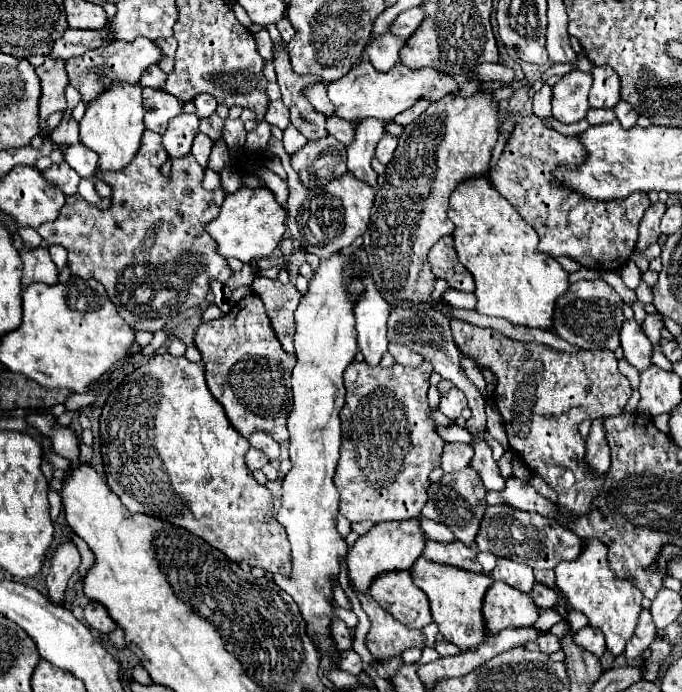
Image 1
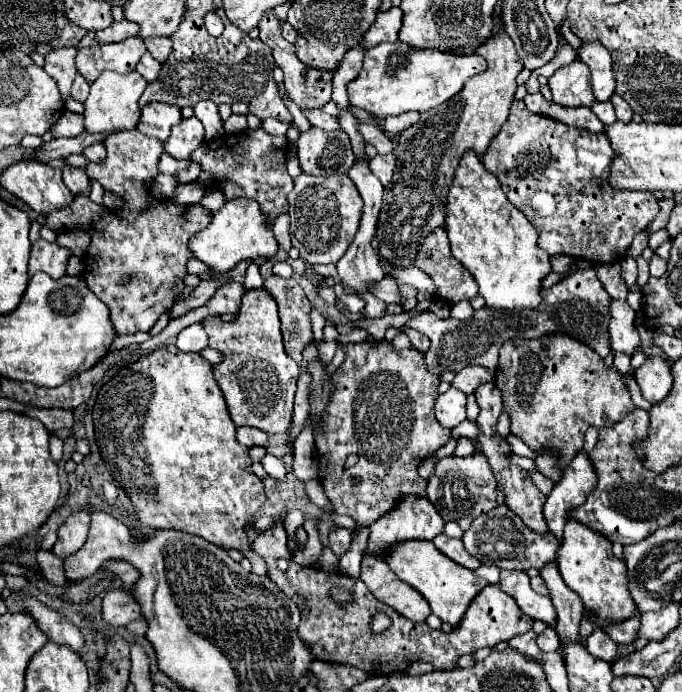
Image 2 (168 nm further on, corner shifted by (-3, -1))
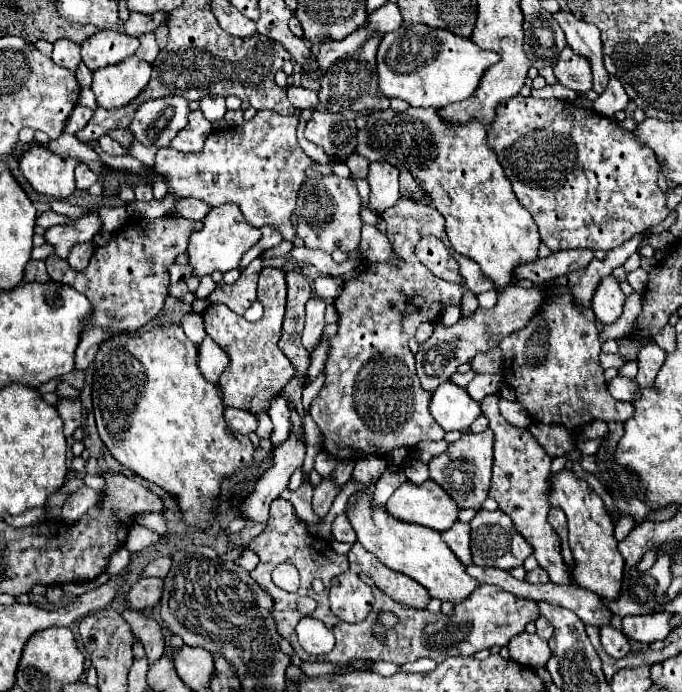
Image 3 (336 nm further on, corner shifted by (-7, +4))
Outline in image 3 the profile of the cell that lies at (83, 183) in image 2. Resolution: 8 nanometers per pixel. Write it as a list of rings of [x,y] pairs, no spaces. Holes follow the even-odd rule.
[[[80,163],[80,165],[76,167],[76,187],[78,187],[78,189],[84,191],[84,189],[88,189],[90,185],[94,185],[96,181],[98,181],[98,175],[92,173],[88,165]]]

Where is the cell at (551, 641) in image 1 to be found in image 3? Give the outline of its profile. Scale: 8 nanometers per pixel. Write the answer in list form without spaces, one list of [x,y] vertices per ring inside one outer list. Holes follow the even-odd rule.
[[[540,615],[540,617],[536,619],[536,635],[548,641],[548,639],[552,637],[552,633],[554,633],[554,627],[550,625],[550,621],[548,621],[546,617],[542,617],[542,615]]]

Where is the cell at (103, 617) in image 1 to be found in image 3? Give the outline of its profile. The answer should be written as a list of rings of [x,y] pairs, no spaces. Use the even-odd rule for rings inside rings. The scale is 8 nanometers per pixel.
[[[142,577],[126,595],[130,609],[134,611],[144,611],[146,607],[154,607],[164,589],[164,579],[160,577]]]

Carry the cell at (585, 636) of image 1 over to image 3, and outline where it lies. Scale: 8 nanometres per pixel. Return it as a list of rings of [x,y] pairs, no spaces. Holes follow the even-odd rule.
[[[610,625],[606,627],[600,627],[600,641],[602,641],[602,647],[606,649],[606,653],[614,659],[622,659],[630,653],[630,643],[626,639],[626,635]]]

